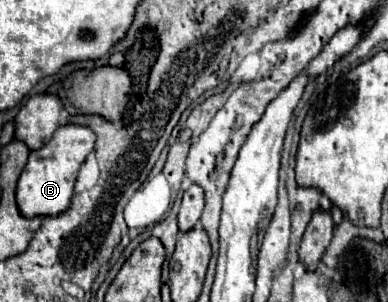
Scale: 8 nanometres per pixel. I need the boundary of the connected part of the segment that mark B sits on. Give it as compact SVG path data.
M64 124L54 132L50 142L46 142L40 150L30 152L16 188L16 202L24 216L60 216L60 212L70 208L78 170L86 156L94 150L94 140L96 136L90 128Z

